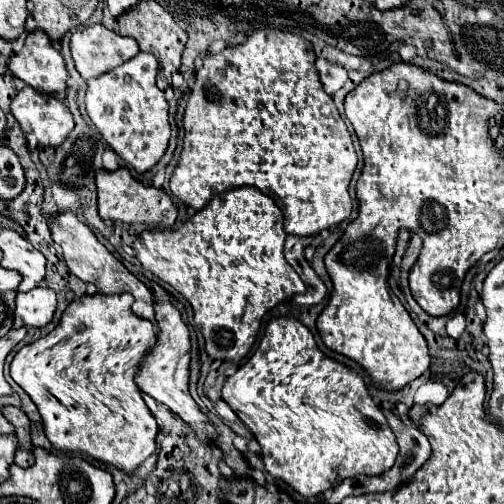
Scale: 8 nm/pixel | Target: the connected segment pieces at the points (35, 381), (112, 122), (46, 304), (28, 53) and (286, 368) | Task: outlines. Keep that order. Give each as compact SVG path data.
M98 292L98 294L92 294L92 296L86 294L86 296L82 296L80 300L70 302L70 304L66 306L62 318L60 318L60 324L58 324L48 336L44 336L44 338L36 340L36 342L24 346L22 350L18 350L16 356L14 356L14 360L12 360L12 364L10 364L10 376L12 376L12 380L14 380L14 382L32 398L32 402L36 404L40 416L44 418L44 432L46 432L48 440L50 440L58 450L64 450L64 452L68 452L68 450L82 450L82 452L90 454L92 458L96 458L96 460L100 460L100 462L106 462L106 464L114 464L116 468L120 468L120 470L124 470L124 472L128 472L128 474L134 472L150 454L154 454L154 450L156 450L156 434L158 434L158 424L156 424L152 412L148 410L148 406L144 404L142 394L140 394L140 390L138 390L138 386L136 386L136 382L134 382L138 364L140 364L140 360L146 356L150 344L156 342L156 334L154 334L154 324L152 324L150 320L144 320L144 318L138 318L136 314L132 314L132 310L130 310L132 302L134 302L134 298L132 298L130 294L118 294L118 296L112 296L112 294L110 294L110 296L106 296L106 294L100 294L100 292Z
M138 52L116 70L88 80L86 112L108 146L136 172L150 170L166 152L170 142L168 102L156 86L158 62L148 52Z
M46 286L32 288L26 294L18 292L18 296L16 296L14 314L18 318L22 318L26 326L34 326L34 328L46 326L48 322L52 322L54 310L56 310L56 294L54 294L54 290L50 290Z
M42 30L26 36L24 48L10 60L10 72L42 94L66 92L68 70L64 58Z
M276 318L268 324L254 354L224 382L222 400L226 400L258 440L266 470L304 498L320 496L328 488L338 486L344 478L354 478L356 474L382 474L398 456L396 438L382 410L368 394L364 380L344 364L324 356L312 332L294 318Z

